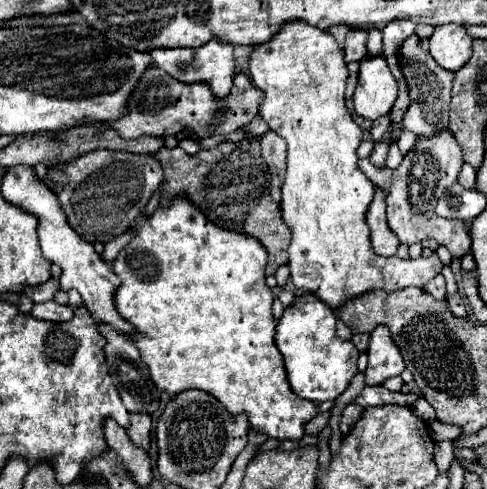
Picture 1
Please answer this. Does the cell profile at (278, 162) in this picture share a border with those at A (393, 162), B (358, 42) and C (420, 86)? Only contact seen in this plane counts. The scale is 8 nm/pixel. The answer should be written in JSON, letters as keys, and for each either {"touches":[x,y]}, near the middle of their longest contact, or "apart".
{"A":"apart","B":"apart","C":"apart"}

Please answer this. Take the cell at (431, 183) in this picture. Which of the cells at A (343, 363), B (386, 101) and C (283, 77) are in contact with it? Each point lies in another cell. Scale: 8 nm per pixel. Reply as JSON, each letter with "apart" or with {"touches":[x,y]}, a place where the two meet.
{"A":"apart","B":"apart","C":{"touches":[365,174]}}

